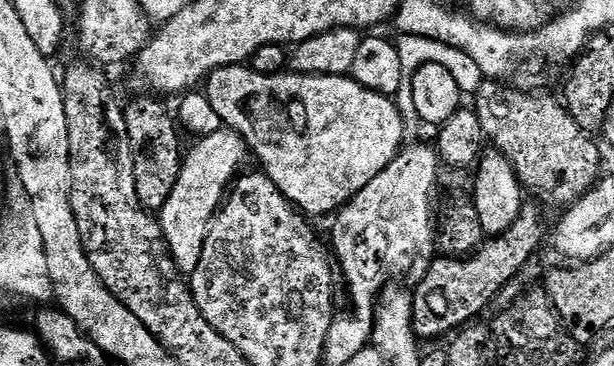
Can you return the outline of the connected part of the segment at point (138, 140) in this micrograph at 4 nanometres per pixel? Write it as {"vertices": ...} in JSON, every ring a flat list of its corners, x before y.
{"vertices":[[154,94,138,96,129,105,125,105,127,142,134,159,136,174,136,194,148,212,161,213,164,202,172,195,176,187,176,178,180,178,180,170,184,159,184,147,178,141,179,125,172,112,166,109,167,101]]}

